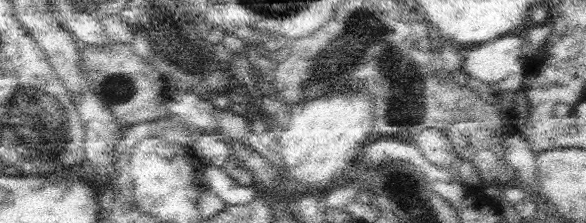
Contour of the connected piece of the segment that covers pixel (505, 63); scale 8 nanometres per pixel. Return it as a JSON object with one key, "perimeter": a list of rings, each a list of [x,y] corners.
{"perimeter":[[[505,34],[497,40],[489,40],[473,50],[469,50],[463,58],[461,72],[465,72],[469,78],[477,78],[487,86],[497,86],[501,94],[521,94],[523,92],[523,76],[525,76],[525,60],[523,60],[523,34],[513,36]]]}

